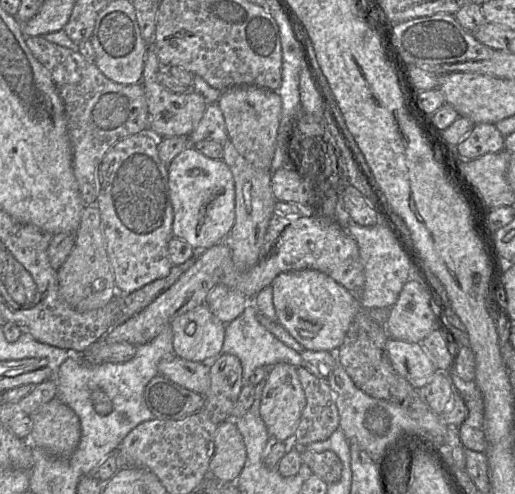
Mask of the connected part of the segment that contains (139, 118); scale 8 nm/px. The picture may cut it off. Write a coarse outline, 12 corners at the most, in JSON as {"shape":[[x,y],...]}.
{"shape":[[26,37],[63,102],[73,173],[96,205],[103,157],[148,131],[141,82]]}

